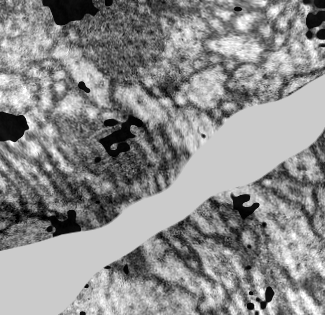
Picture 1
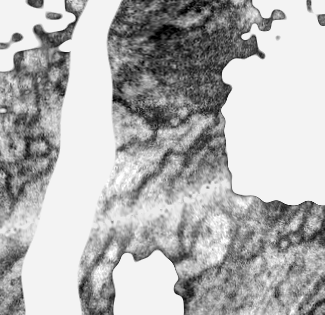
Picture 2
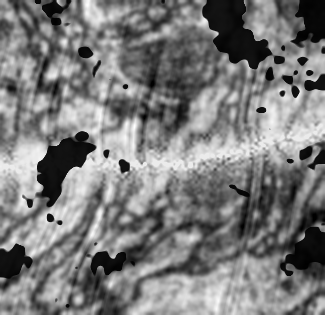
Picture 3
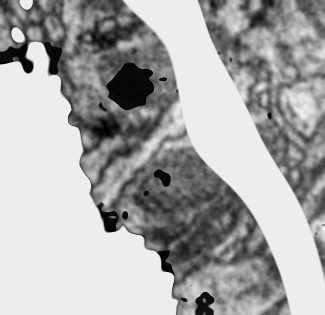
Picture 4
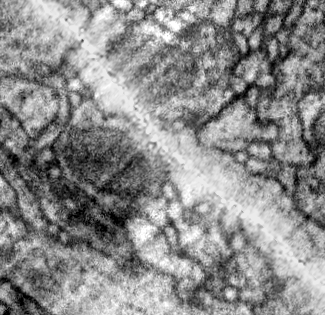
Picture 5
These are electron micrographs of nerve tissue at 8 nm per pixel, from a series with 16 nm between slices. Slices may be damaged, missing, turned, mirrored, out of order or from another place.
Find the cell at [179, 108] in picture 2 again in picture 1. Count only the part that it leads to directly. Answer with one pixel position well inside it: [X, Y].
[157, 45]

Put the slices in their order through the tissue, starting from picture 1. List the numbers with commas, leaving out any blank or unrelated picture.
1, 2, 5, 3, 4

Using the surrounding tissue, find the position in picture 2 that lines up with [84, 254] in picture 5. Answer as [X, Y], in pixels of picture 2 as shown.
[268, 259]

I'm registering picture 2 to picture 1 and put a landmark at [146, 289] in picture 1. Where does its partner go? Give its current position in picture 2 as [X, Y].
[234, 273]

